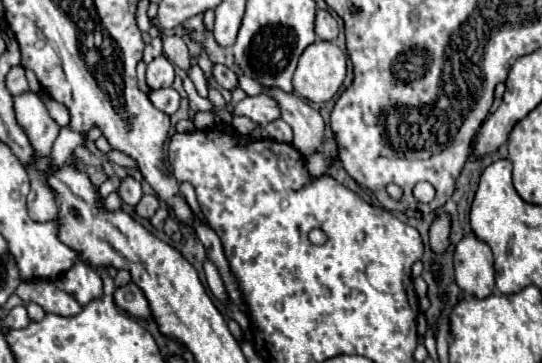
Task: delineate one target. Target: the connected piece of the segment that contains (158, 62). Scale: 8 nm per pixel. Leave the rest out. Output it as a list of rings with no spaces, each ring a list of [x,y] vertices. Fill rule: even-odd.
[[[158,56],[154,58],[148,68],[146,68],[146,84],[154,90],[158,88],[166,88],[172,86],[174,82],[174,66],[166,56]]]

